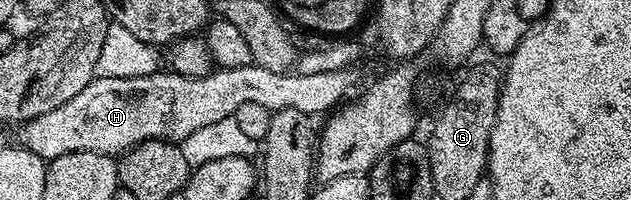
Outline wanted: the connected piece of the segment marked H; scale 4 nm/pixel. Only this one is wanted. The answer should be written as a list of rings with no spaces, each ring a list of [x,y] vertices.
[[[250,63],[237,68],[220,68],[211,71],[204,77],[184,77],[171,70],[159,70],[144,77],[108,78],[97,76],[86,86],[86,90],[74,94],[70,102],[62,102],[47,114],[38,114],[38,118],[26,120],[19,125],[19,143],[38,154],[43,160],[50,161],[62,154],[75,152],[93,152],[106,154],[113,158],[128,152],[147,140],[170,140],[183,142],[194,130],[202,130],[202,126],[210,126],[213,122],[222,122],[222,118],[235,116],[238,106],[245,102],[254,102],[257,106],[266,106],[272,113],[278,110],[302,110],[313,114],[328,114],[345,99],[344,95],[352,88],[356,80],[355,67],[334,70],[326,74],[306,74],[301,76],[295,71],[275,72],[262,66]]]

